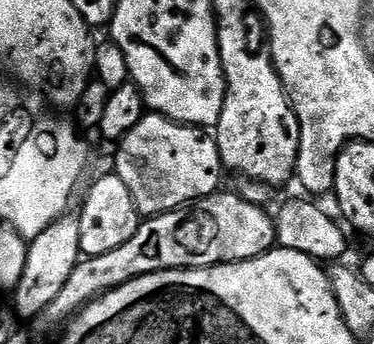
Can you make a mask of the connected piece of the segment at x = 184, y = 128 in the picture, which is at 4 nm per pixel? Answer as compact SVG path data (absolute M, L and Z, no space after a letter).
M149 112L138 123L138 127L134 127L134 131L130 131L121 141L118 142L116 153L116 169L115 176L122 179L122 183L126 183L126 187L130 190L130 195L134 195L134 203L138 207L141 218L157 217L160 213L173 213L176 209L183 209L195 202L200 201L203 197L217 192L221 188L220 173L225 172L224 164L220 161L220 152L216 146L215 136L211 132L196 128L195 125L179 125L177 121L171 121L160 116L159 113Z

